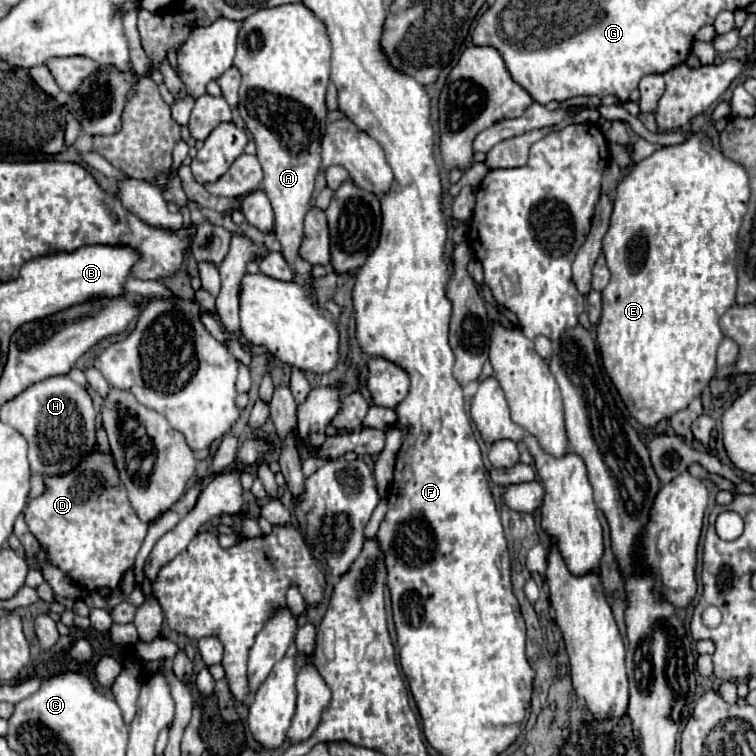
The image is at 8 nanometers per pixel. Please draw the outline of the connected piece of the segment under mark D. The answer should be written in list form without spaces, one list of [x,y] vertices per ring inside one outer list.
[[[95,448],[75,470],[41,478],[45,492],[29,500],[23,518],[35,538],[47,548],[51,564],[87,594],[99,588],[115,590],[123,574],[133,568],[135,556],[151,526],[133,512],[115,458],[111,452]]]

